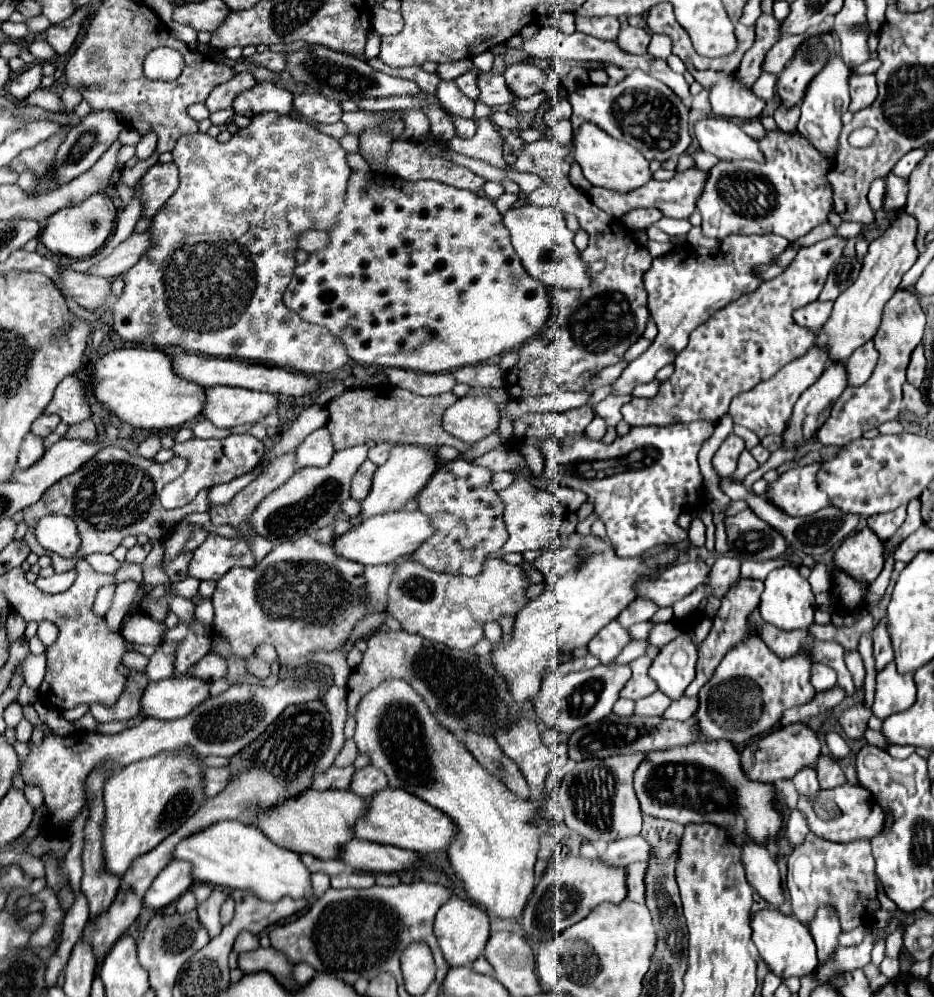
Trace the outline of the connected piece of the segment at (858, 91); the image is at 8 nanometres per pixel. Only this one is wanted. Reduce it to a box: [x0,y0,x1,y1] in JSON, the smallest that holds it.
[850,74,878,112]

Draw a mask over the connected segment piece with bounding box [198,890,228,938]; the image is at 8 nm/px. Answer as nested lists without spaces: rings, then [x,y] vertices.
[[[214,890],[202,904],[198,904],[200,922],[208,930],[210,938],[218,936],[220,930],[222,930],[222,924],[220,924],[220,906],[226,902],[226,898],[228,898],[226,890]]]

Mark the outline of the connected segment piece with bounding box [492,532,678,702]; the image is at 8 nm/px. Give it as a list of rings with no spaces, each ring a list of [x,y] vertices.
[[[576,532],[568,540],[562,542],[562,548],[544,550],[542,556],[538,560],[534,560],[534,568],[544,574],[544,591],[538,598],[532,598],[532,602],[528,602],[516,614],[510,642],[498,642],[492,648],[492,666],[504,678],[510,696],[514,700],[520,700],[520,702],[530,700],[538,692],[538,686],[542,682],[542,674],[552,658],[556,658],[558,654],[564,654],[564,652],[572,652],[574,648],[586,646],[590,642],[590,638],[594,634],[598,634],[598,630],[602,626],[606,626],[610,620],[614,620],[636,598],[634,580],[638,580],[640,576],[656,574],[658,570],[672,564],[676,560],[676,556],[678,556],[676,550],[666,550],[654,558],[648,558],[648,560],[644,560],[644,558],[618,558],[608,540],[598,540],[594,536],[582,538]]]

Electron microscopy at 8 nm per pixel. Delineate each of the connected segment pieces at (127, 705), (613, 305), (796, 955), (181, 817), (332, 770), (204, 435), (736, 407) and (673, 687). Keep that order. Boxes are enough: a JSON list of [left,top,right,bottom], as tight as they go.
[[88,670,148,722],[504,140,652,398],[752,910,816,978],[104,748,204,876],[312,766,354,790],[192,420,230,439],[728,340,828,440],[648,634,696,700]]

